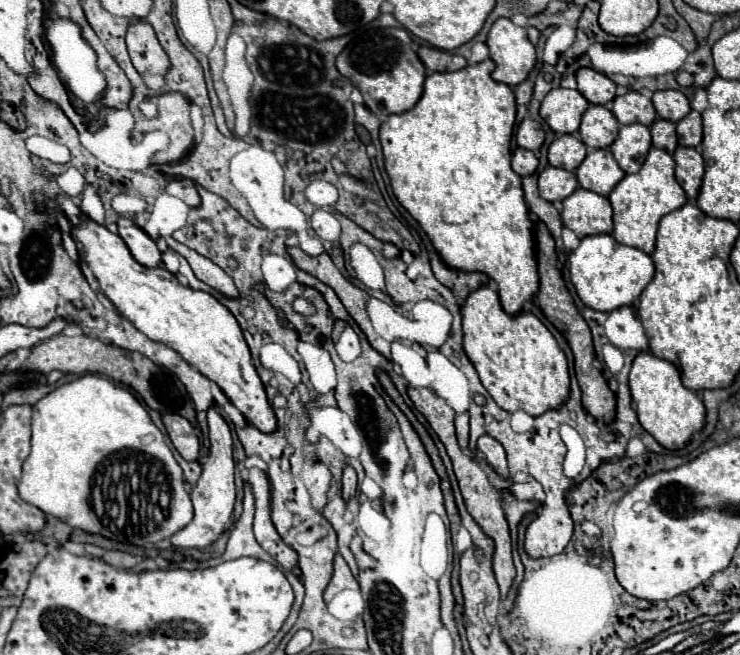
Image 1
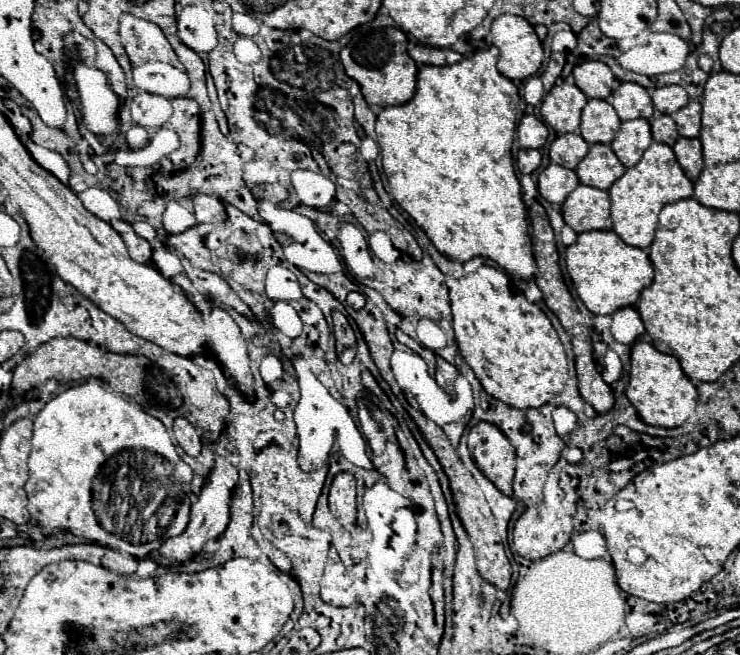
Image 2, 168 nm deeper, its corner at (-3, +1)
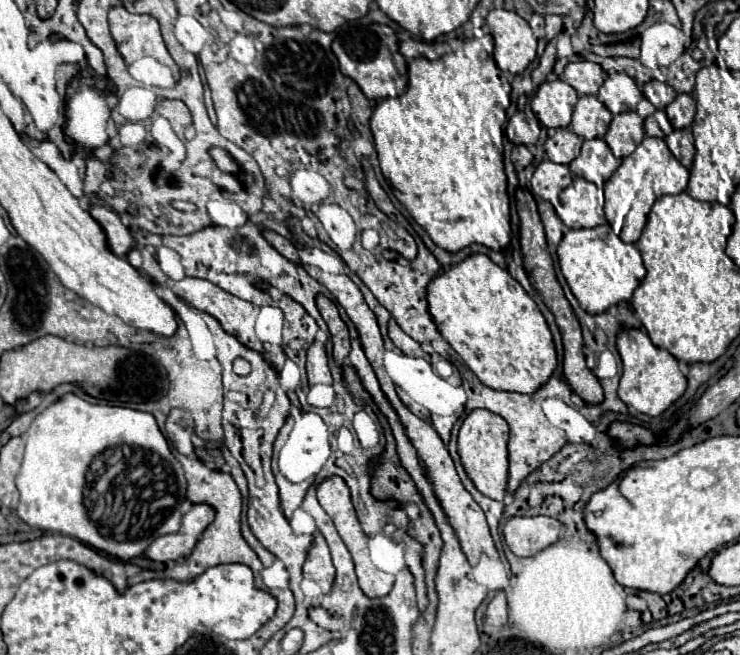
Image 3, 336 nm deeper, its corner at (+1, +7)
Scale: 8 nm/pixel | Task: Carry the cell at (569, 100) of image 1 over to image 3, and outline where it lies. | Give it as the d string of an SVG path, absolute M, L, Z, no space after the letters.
M559 78L539 85L535 97L531 100L531 109L542 126L565 128L571 123L575 103L577 103L577 91Z

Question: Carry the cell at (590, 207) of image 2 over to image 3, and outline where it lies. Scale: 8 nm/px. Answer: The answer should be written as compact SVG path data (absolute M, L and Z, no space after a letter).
M573 177L573 183L561 191L555 211L569 229L607 225L604 213L604 185L597 187L583 177Z

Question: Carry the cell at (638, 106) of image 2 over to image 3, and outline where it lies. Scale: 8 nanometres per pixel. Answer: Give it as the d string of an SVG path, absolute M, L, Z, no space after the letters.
M615 73L605 79L601 85L597 99L613 113L625 113L625 111L635 111L637 103L643 99L643 93L639 91L635 79L631 79L625 73Z

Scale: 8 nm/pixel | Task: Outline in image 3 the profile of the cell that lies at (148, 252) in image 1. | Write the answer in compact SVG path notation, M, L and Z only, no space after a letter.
M93 205L89 209L89 213L93 215L93 219L97 219L101 223L101 227L107 233L107 243L109 249L119 255L119 257L127 257L127 253L133 249L135 245L135 237L131 235L129 227L125 227L119 219L119 215L107 207L107 205Z

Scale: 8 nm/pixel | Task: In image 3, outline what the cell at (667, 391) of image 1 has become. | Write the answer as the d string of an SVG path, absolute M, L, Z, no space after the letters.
M629 329L621 331L617 337L617 349L623 361L623 375L619 383L619 399L637 409L639 413L645 413L649 417L657 417L663 411L667 411L687 389L687 379L679 371L677 359L665 351L659 349L651 343L647 333L639 329Z

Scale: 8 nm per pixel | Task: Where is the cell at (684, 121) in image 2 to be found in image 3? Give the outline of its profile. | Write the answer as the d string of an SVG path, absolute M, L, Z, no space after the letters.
M681 93L675 97L675 101L671 105L665 107L665 113L675 129L685 129L685 127L691 127L691 123L693 123L695 107L697 105L695 105L693 97L687 93Z

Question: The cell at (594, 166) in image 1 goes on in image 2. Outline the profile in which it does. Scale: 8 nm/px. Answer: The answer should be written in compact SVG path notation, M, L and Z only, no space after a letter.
M591 145L587 157L577 167L581 183L597 189L609 189L623 173L625 165L617 159L609 145Z

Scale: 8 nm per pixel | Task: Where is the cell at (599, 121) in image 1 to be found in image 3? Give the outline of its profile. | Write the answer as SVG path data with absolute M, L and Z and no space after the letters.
M583 95L573 109L573 121L569 127L583 139L597 139L605 137L611 119L611 111L597 97Z

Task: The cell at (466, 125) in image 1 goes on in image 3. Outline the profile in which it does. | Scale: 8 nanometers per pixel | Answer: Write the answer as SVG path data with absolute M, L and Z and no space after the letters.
M490 35L482 38L468 38L463 49L445 55L437 61L429 61L425 57L417 57L409 63L409 85L407 91L401 97L395 99L383 99L373 111L371 117L371 133L375 139L375 149L379 155L379 165L383 176L393 187L393 195L397 201L411 213L411 217L429 233L435 245L449 253L457 253L463 247L469 247L473 243L485 245L493 251L505 251L511 243L511 209L509 209L509 195L507 195L507 175L503 165L503 127L507 123L506 110L511 103L511 85L505 75L497 69L493 58L494 43Z

